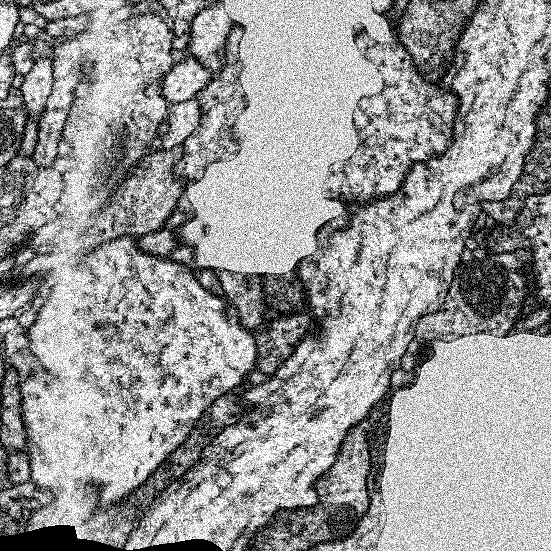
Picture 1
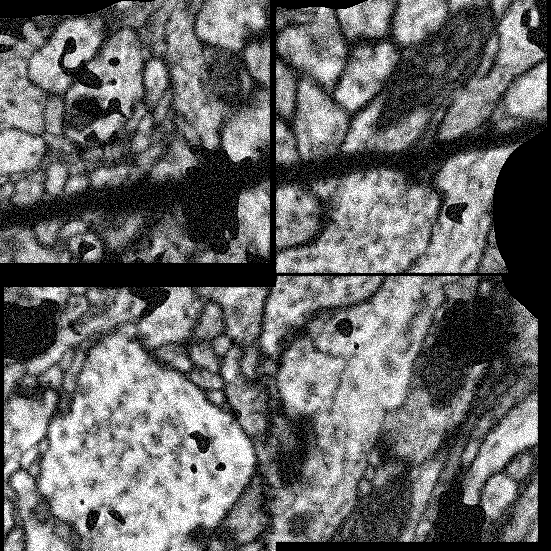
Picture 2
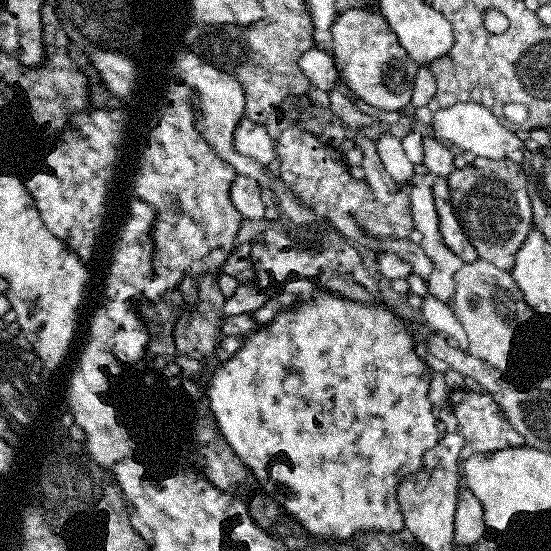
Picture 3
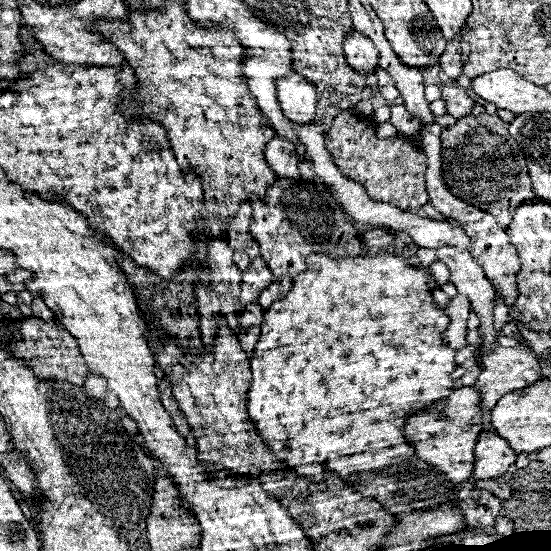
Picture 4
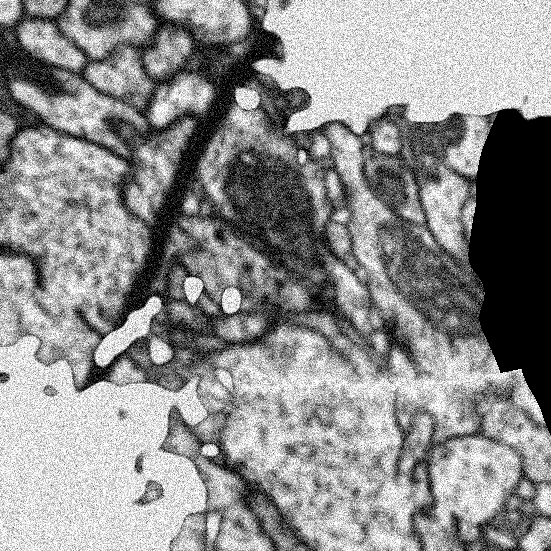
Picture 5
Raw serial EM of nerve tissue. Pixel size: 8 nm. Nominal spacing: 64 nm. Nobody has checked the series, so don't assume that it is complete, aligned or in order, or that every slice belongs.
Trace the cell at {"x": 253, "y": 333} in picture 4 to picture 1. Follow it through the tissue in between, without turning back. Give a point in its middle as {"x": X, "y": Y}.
{"x": 207, "y": 280}

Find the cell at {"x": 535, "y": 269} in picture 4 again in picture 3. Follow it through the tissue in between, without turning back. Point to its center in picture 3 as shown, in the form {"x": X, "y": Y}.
{"x": 538, "y": 267}

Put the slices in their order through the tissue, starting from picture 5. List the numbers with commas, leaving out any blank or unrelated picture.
5, 1, 2, 3, 4

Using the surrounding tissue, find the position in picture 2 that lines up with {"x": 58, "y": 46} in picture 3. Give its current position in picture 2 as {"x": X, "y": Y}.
{"x": 439, "y": 121}

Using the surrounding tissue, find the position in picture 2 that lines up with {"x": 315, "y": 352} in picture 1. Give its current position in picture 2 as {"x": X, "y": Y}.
{"x": 287, "y": 453}

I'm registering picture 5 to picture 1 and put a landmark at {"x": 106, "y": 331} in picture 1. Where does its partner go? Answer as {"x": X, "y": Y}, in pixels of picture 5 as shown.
{"x": 325, "y": 412}

